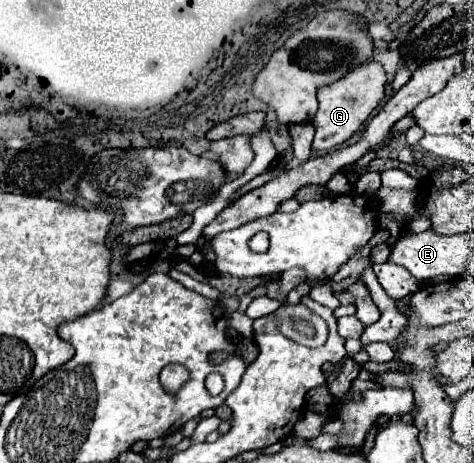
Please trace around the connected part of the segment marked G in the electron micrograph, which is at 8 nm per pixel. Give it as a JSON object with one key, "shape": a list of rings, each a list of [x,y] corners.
{"shape":[[[371,60],[371,62],[351,70],[345,78],[333,82],[331,86],[321,88],[317,92],[319,110],[311,122],[315,126],[313,150],[327,152],[327,150],[337,148],[339,144],[347,142],[361,128],[361,124],[373,114],[373,110],[379,106],[379,102],[383,100],[385,84],[387,84],[387,74],[385,74],[383,66],[377,60]]]}

